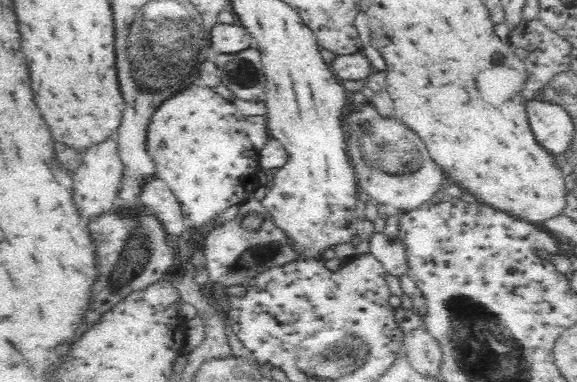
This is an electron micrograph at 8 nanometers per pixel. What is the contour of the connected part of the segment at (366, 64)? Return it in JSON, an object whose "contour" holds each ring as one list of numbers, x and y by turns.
{"contour":[[368,51,352,55,330,55,327,57,330,70,339,80,363,81,377,65,377,62]]}

